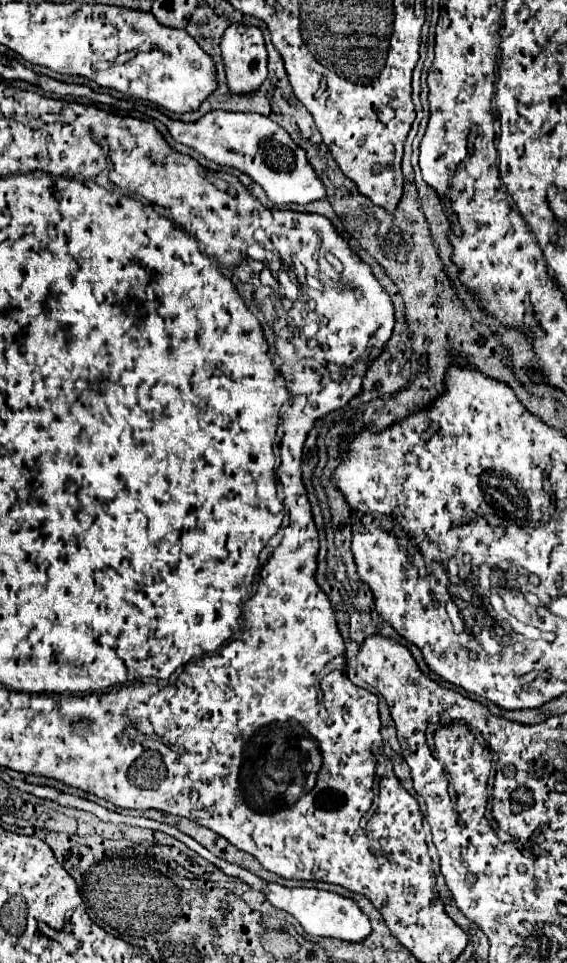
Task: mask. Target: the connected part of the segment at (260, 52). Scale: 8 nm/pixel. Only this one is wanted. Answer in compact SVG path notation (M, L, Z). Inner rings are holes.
M231 24L221 38L221 56L227 74L227 86L233 94L251 94L261 88L267 78L267 50L263 42L263 34L257 26Z

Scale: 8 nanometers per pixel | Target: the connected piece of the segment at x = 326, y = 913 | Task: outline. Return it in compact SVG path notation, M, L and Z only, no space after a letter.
M223 870L227 876L233 878L241 878L243 882L247 882L251 888L263 892L267 896L269 902L273 902L273 906L289 912L307 934L311 936L329 936L329 938L339 938L339 940L347 940L347 942L361 942L365 940L365 936L369 936L371 932L371 924L369 918L365 918L365 914L359 910L357 902L351 898L345 898L341 894L335 892L327 892L327 890L317 890L317 888L287 888L275 882L267 882L261 880L259 876L255 876L249 870Z

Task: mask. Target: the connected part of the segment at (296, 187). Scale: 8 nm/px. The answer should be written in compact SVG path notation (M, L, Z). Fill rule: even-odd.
M137 106L137 110L163 122L177 142L193 146L197 152L201 152L205 158L213 160L215 164L231 166L251 176L253 182L257 182L267 192L273 204L287 204L287 202L307 204L325 198L325 186L309 166L305 150L299 148L279 124L271 122L261 114L211 110L197 122L181 122L181 120L171 120L169 116L149 106Z

